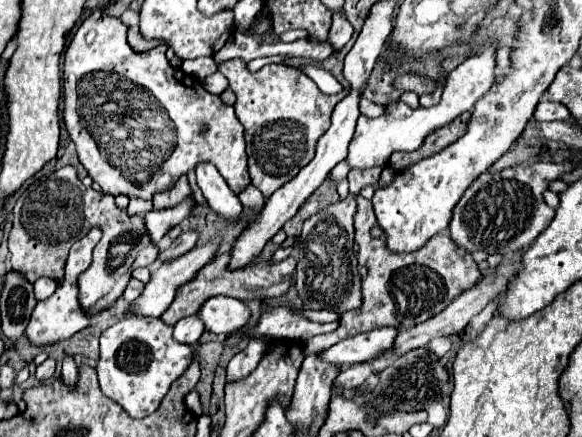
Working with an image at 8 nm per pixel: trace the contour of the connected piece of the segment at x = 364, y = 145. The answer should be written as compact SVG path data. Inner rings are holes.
M496 43L486 47L482 53L466 59L462 65L458 65L448 75L446 87L443 89L438 105L432 105L428 109L424 109L424 107L410 109L408 105L404 105L398 99L398 101L392 101L390 105L386 105L386 111L376 119L358 117L356 133L350 141L350 151L348 151L348 157L346 157L350 167L370 169L374 165L386 165L394 151L414 151L414 149L418 149L422 145L426 133L432 133L434 129L454 121L454 117L462 115L464 111L470 111L474 107L474 103L484 93L488 93L490 87L496 81L496 77L494 77L494 51L496 51Z

